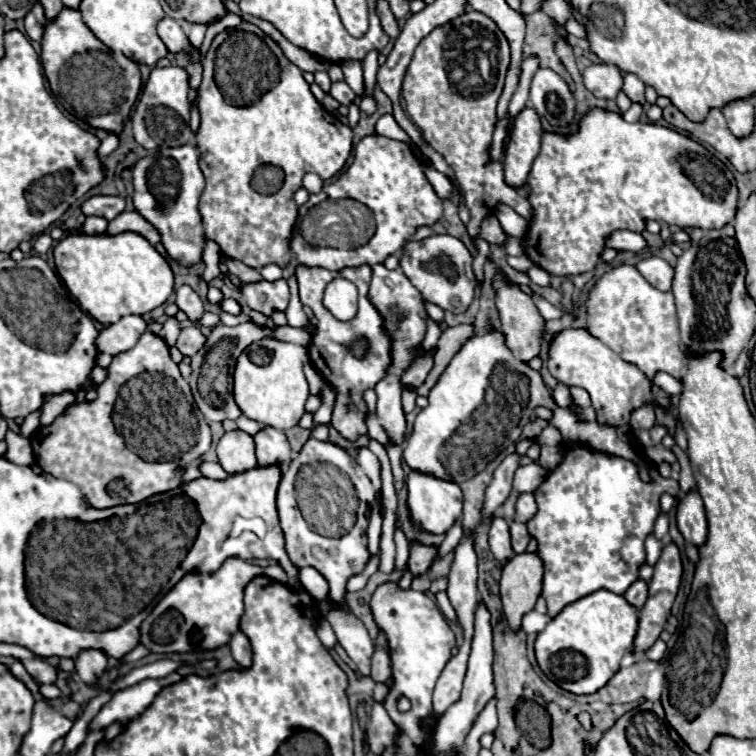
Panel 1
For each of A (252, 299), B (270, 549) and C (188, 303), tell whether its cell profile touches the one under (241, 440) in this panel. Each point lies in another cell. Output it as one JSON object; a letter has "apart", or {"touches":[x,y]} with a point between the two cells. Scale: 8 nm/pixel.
{"A":"apart","B":{"touches":[242,471]},"C":"apart"}

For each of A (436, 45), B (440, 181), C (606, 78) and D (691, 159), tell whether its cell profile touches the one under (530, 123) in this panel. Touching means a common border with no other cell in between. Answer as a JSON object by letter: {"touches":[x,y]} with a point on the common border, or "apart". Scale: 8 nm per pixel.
{"A":{"touches":[504,177]},"B":"apart","C":"apart","D":{"touches":[535,158]}}

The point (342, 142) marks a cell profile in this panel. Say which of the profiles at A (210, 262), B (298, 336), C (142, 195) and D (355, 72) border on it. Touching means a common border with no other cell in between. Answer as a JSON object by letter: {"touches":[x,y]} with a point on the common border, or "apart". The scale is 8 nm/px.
{"A":{"touches":[216,244]},"B":"apart","C":{"touches":[202,191]},"D":"apart"}

